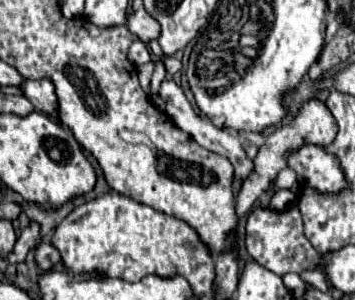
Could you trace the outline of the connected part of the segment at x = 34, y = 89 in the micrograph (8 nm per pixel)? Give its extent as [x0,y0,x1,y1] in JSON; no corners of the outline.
[21,80,57,116]

